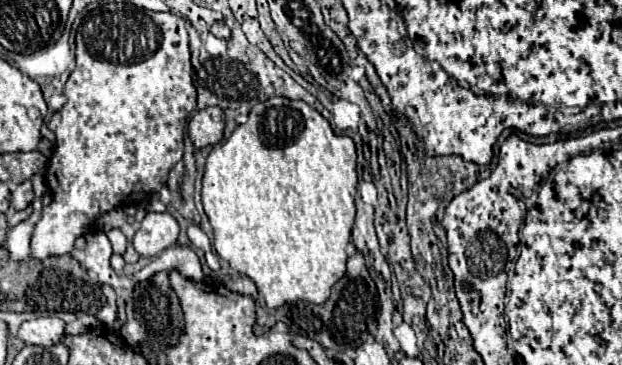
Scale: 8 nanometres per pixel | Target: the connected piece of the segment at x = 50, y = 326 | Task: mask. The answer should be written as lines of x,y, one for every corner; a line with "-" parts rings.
35,318
35,320
21,324
17,338
23,340
25,344
49,348
49,346
61,342
63,330
65,330
65,322
59,318

